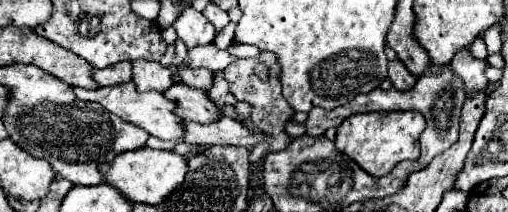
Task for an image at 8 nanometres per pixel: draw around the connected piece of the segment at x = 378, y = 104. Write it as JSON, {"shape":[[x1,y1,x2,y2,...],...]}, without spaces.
{"shape":[[444,66,444,68,438,68,438,72,432,72,430,70,424,76,420,76,418,82,416,82,416,86,412,88,412,92,396,92,396,88,390,88,390,90,376,88,370,94,356,96,354,100,350,100,348,104,336,108,334,112,328,112,324,108,312,108,310,110,310,116,306,120,306,134,308,136,320,136,328,128,332,128,332,126,338,128,344,118,348,118,348,116,352,116,356,112,372,112,372,110,416,110,428,122,428,126,426,126,419,138,420,150,422,150,420,162,426,166,438,152,448,150,458,140,460,110,462,110,464,100,466,100,466,88,464,88,462,78,456,76,450,66]]}

